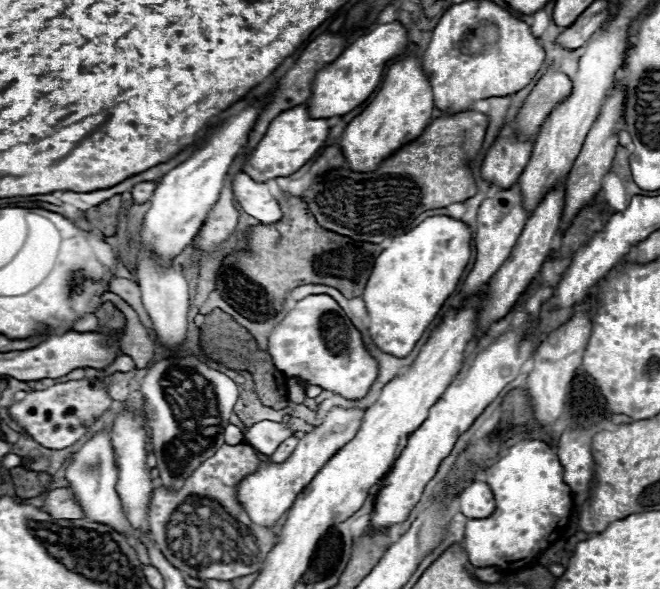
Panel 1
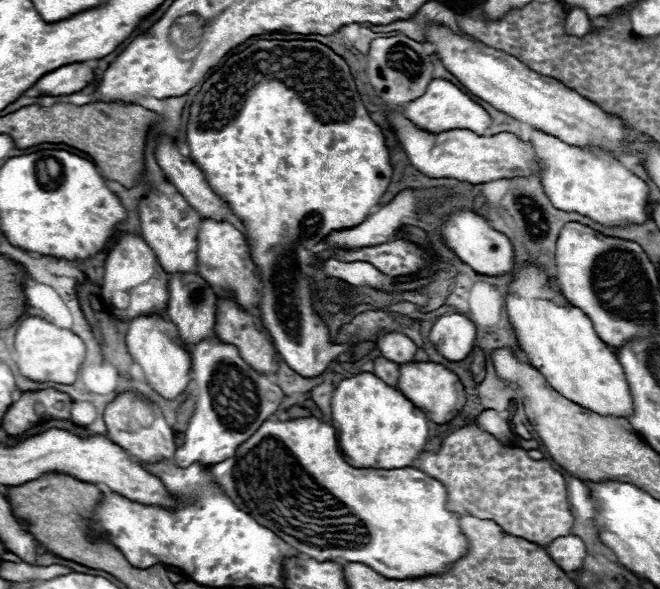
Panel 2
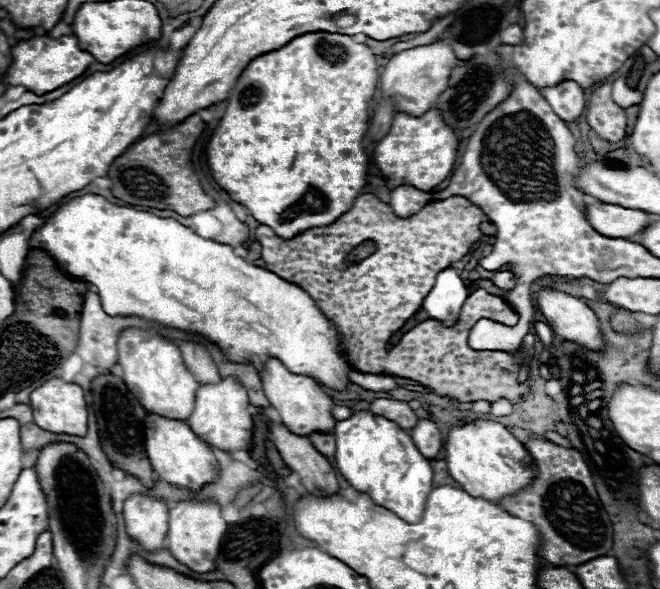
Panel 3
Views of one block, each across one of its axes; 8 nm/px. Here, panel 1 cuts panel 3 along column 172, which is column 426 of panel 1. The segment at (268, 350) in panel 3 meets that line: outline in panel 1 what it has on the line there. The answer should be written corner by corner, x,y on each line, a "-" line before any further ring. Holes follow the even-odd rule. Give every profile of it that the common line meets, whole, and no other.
432,216
410,232
396,236
390,248
376,258
364,302
370,316
368,334
386,354
406,358
430,322
436,318
444,300
456,290
458,280
470,260
470,228
450,216

